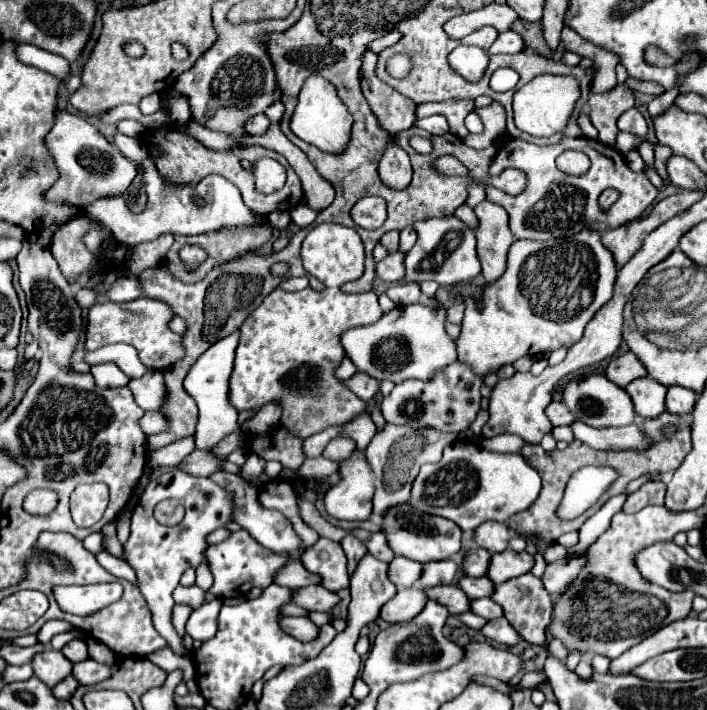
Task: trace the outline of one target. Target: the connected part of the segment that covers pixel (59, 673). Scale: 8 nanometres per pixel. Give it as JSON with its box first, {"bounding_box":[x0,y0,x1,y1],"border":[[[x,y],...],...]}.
{"bounding_box":[31,649,73,687],"border":[[[49,649],[49,651],[37,653],[31,659],[31,667],[35,671],[35,677],[39,677],[43,683],[49,683],[49,687],[55,687],[55,683],[71,675],[73,663],[67,657],[63,657],[61,651]]]}

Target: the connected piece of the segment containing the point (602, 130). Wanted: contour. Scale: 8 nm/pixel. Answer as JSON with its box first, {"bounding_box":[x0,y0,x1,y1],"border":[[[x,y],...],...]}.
{"bounding_box":[591,85,635,147],"border":[[[617,85],[611,91],[591,95],[591,123],[599,131],[599,141],[615,147],[617,119],[635,105],[635,93],[627,85]]]}

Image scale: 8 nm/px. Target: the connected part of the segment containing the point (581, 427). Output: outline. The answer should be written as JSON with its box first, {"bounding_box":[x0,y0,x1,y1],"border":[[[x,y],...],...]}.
{"bounding_box":[571,421,651,451],"border":[[[575,421],[571,425],[571,429],[573,429],[575,439],[587,443],[593,449],[613,449],[613,451],[619,451],[619,449],[645,449],[651,443],[639,431],[639,427],[635,423],[631,423],[627,427],[617,427],[617,429],[611,429],[611,427],[595,429],[595,427],[589,427],[581,421]]]}

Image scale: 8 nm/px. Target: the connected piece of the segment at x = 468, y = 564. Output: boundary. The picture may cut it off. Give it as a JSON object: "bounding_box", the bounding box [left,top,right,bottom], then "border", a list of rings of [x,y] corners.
{"bounding_box":[461,547,491,577],"border":[[[471,547],[469,553],[463,553],[461,561],[461,571],[471,577],[483,577],[487,571],[487,563],[491,559],[491,553],[479,547]]]}

